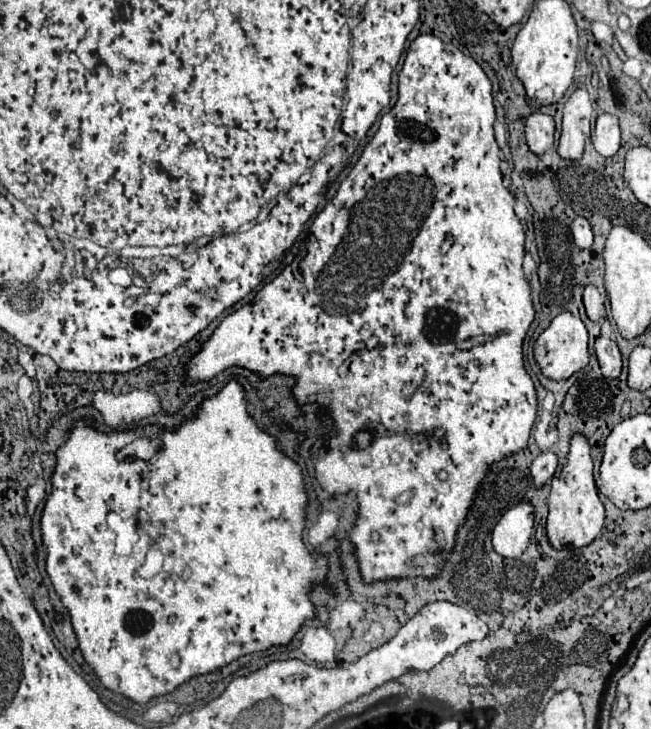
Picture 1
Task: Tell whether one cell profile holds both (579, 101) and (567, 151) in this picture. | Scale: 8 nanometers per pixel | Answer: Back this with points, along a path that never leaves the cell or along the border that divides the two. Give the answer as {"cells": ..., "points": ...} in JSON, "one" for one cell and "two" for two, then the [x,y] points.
{"cells":"one","points":[[572,127]]}

